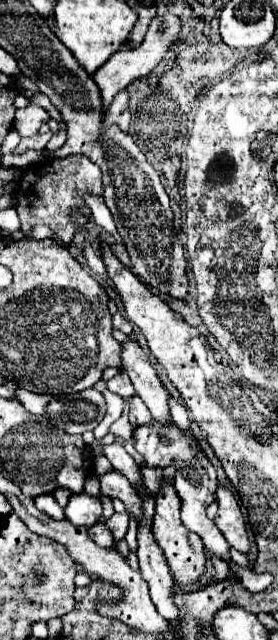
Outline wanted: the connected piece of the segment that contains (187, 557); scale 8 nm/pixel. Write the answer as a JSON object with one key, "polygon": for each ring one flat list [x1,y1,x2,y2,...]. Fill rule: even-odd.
{"polygon":[[172,485,164,487,156,499,156,511,154,511,154,521,152,521,152,531,154,531,154,539,158,543,158,547,162,549,166,563,170,567,172,579,180,585,180,587,192,587,204,573,206,569,206,553,204,553,204,543,202,539,188,531,182,521,180,521,180,499,174,491]]}

